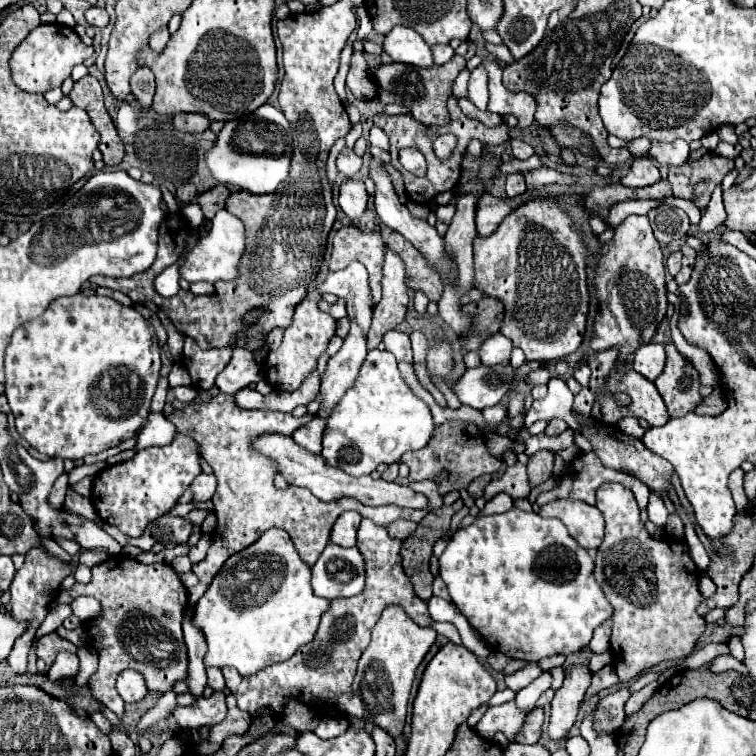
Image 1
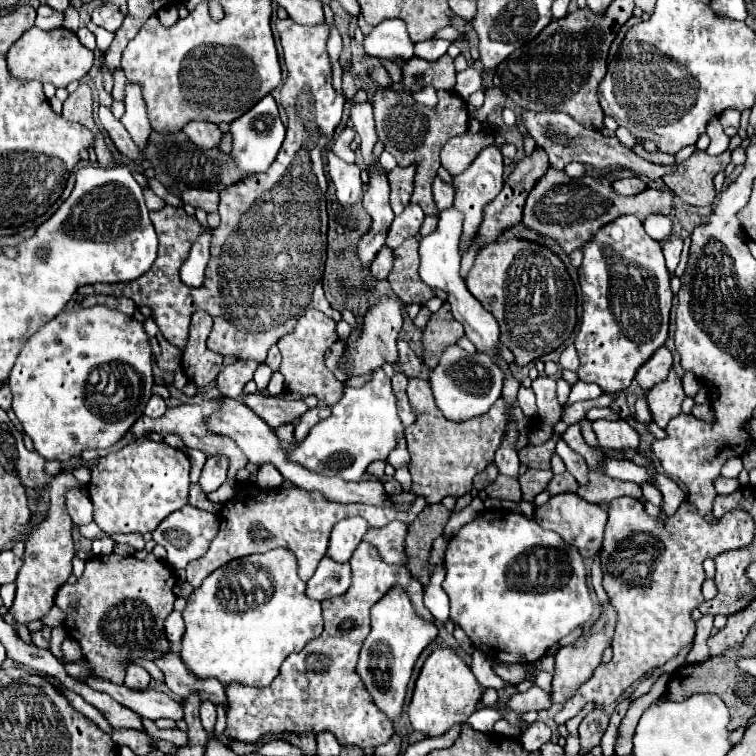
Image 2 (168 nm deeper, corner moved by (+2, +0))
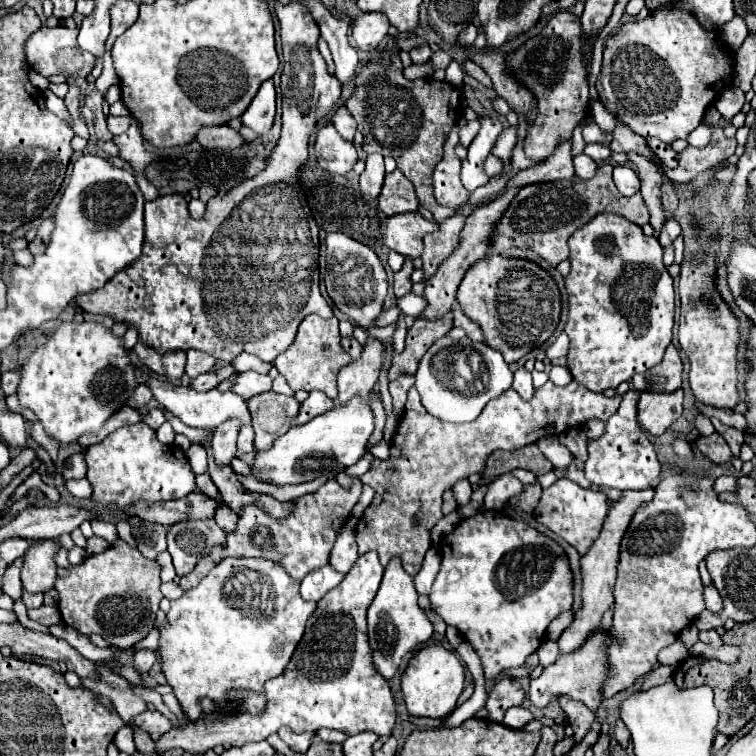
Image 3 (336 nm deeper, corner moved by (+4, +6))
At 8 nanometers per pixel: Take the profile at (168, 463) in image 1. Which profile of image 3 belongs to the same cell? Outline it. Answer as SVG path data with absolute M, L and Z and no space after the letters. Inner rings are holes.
M145 422L117 428L99 444L89 446L85 456L89 464L87 480L93 484L93 508L111 520L117 520L125 506L137 500L177 500L197 488L185 452L175 444L161 444ZM113 512L117 514L111 516Z

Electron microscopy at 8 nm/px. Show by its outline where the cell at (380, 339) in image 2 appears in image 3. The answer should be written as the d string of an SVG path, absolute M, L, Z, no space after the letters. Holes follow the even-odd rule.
M367 338L361 360L351 362L339 372L339 396L337 404L347 404L353 396L367 396L379 378L383 364L383 342Z

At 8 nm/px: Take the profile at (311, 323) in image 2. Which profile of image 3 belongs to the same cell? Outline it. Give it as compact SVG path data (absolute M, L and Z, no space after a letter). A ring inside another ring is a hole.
M311 314L299 324L293 344L285 352L281 352L273 364L279 370L279 374L287 380L291 390L307 390L307 392L321 390L329 398L335 400L337 398L337 372L345 364L351 364L351 362L353 358L341 346L337 318L333 316L329 320L323 320L321 316Z

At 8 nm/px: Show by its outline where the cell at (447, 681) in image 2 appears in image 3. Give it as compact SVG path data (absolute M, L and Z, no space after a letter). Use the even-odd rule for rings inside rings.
M425 646L421 648L407 664L407 670L401 676L401 690L407 712L411 716L427 716L427 718L443 718L453 712L459 694L465 686L465 668L445 648Z

